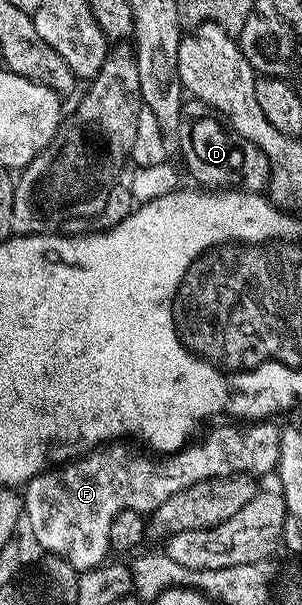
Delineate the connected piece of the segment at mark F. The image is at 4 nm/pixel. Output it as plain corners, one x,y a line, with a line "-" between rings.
263,419
258,423
227,423
231,425
223,425
220,429
213,430
208,437
200,436
177,452
166,455
134,457
123,446
126,444
108,443
76,457
74,461
66,462
62,468
48,468
26,482
22,490
25,525
27,521
36,543
45,552
51,553
47,555
68,561
77,571
96,569
98,565
104,564
106,557
103,556
108,556
109,523
113,523
113,515
117,515
117,511
132,509
150,515
157,507
161,507
161,503
165,503
165,499
177,495
177,491
185,491
185,487
193,487
193,483
198,481
233,477
236,474
274,474
281,455
281,429
280,426
270,425
268,421
270,420

